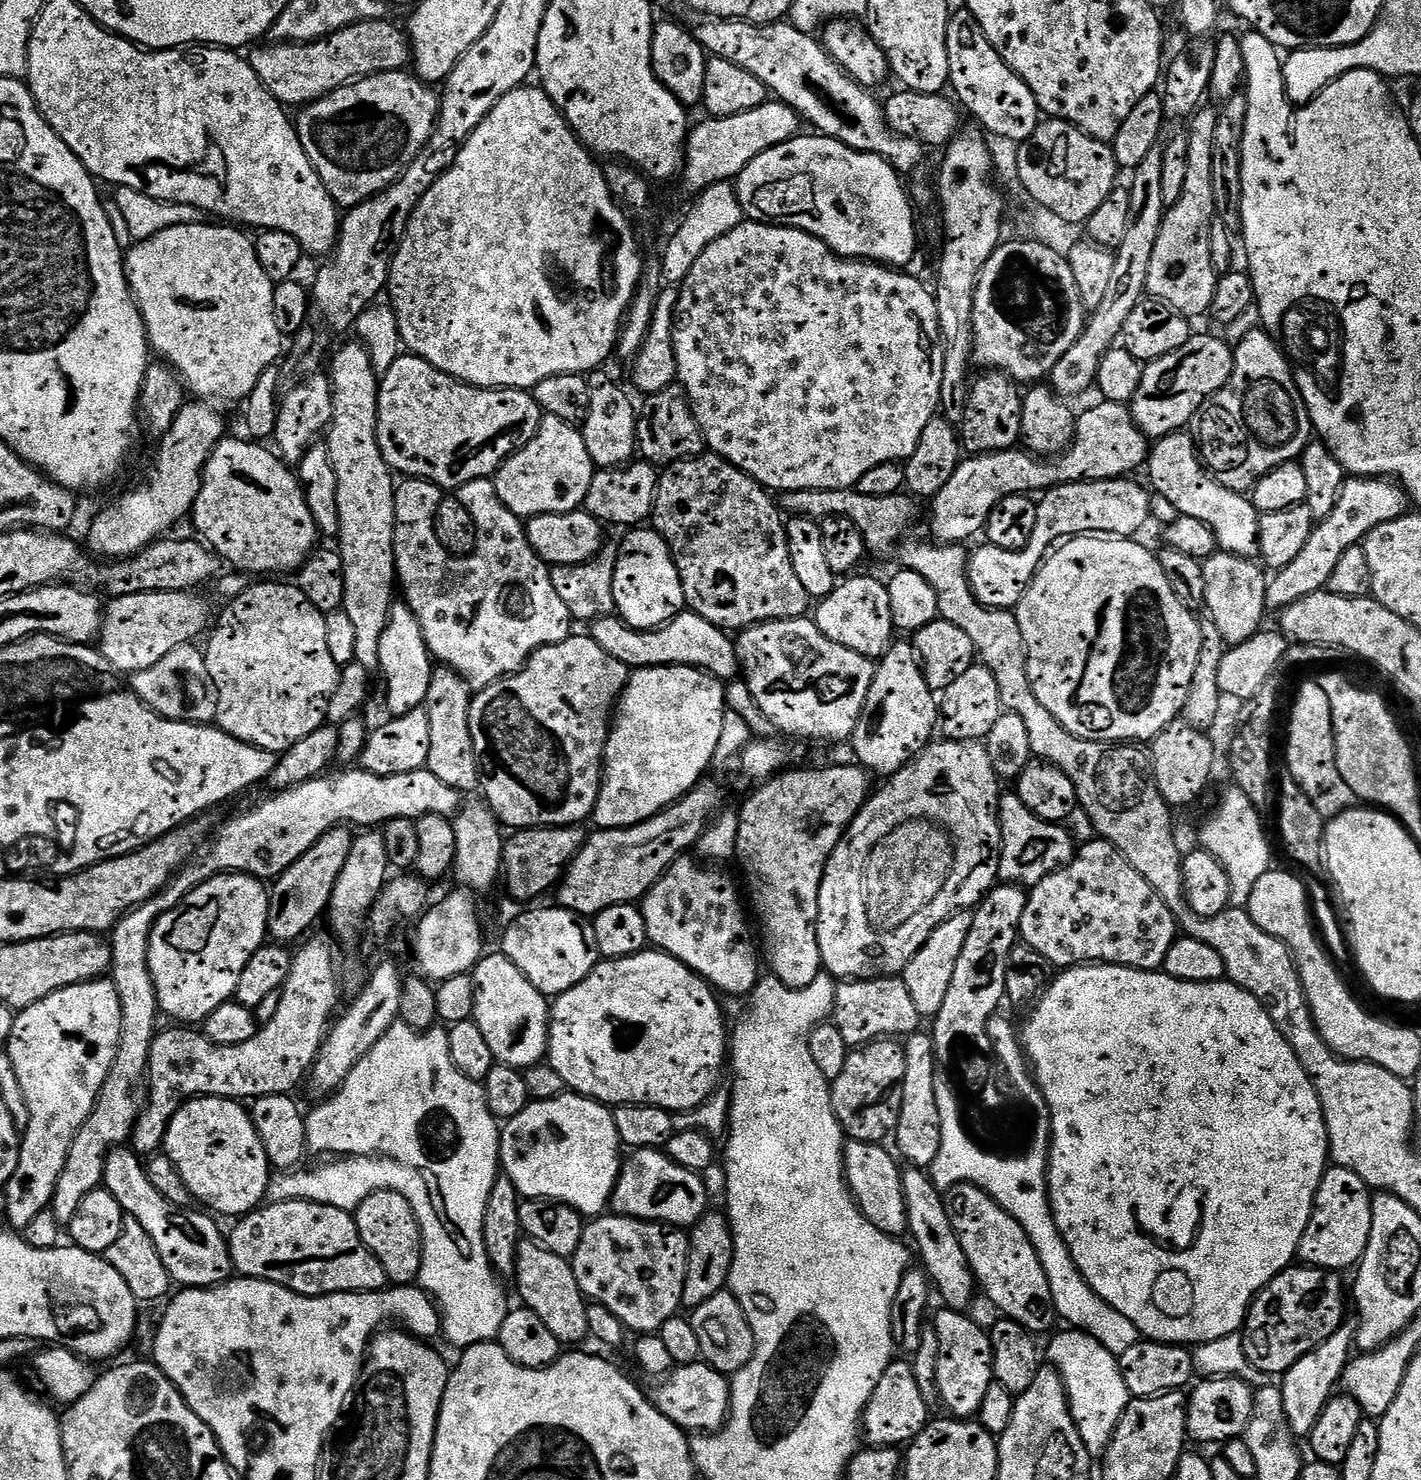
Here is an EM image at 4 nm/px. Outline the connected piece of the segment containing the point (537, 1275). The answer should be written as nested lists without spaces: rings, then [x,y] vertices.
[[[527,1238],[521,1239],[516,1255],[516,1288],[520,1291],[523,1307],[538,1314],[550,1334],[562,1346],[576,1346],[579,1340],[588,1340],[587,1308],[589,1301],[580,1293],[578,1278],[574,1278],[569,1257],[550,1254],[541,1244]]]

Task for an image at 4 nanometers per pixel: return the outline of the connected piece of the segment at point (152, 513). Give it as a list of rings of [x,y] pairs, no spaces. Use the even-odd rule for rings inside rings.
[[[185,402],[174,426],[159,437],[156,468],[148,472],[148,481],[128,492],[117,504],[104,508],[88,532],[89,553],[100,558],[136,556],[143,548],[161,539],[180,519],[187,517],[196,505],[204,481],[204,467],[220,440],[225,439],[224,420],[208,402]]]

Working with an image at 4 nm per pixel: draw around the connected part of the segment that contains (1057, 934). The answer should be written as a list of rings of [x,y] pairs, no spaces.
[[[1095,839],[1090,841],[1089,844],[1082,845],[1081,848],[1079,845],[1074,859],[1066,867],[1059,868],[1057,872],[1052,872],[1046,878],[1042,878],[1042,882],[1035,884],[1028,892],[1026,910],[1022,914],[1022,922],[1020,923],[1020,940],[1029,948],[1038,950],[1038,954],[1042,954],[1042,958],[1049,960],[1053,969],[1056,970],[1067,970],[1085,964],[1120,964],[1123,968],[1163,969],[1167,952],[1178,939],[1176,917],[1172,915],[1172,911],[1166,906],[1166,902],[1162,902],[1162,898],[1158,898],[1154,886],[1150,886],[1150,882],[1146,882],[1146,878],[1142,878],[1142,874],[1138,874],[1138,870],[1134,870],[1134,866],[1130,866],[1127,858],[1109,840]]]

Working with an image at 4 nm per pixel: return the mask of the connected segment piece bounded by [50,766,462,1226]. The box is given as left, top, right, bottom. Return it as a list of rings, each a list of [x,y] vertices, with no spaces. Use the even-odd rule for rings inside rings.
[[[352,766],[349,772],[340,772],[337,776],[325,774],[316,779],[300,784],[297,788],[287,788],[285,792],[272,794],[269,800],[261,802],[257,808],[252,808],[249,812],[240,812],[237,816],[232,816],[220,828],[220,833],[216,836],[216,845],[212,848],[212,853],[205,858],[204,864],[193,863],[185,867],[179,873],[177,880],[173,879],[164,891],[157,894],[152,900],[146,901],[142,906],[138,906],[134,911],[128,912],[116,923],[116,927],[110,933],[110,943],[112,946],[112,966],[110,969],[110,979],[114,987],[118,990],[118,1002],[122,1002],[122,1030],[120,1031],[120,1041],[116,1057],[112,1063],[110,1074],[106,1074],[106,1082],[96,1099],[96,1105],[91,1114],[86,1118],[86,1122],[78,1130],[74,1142],[70,1146],[70,1154],[66,1158],[66,1166],[62,1166],[62,1174],[56,1183],[56,1196],[50,1205],[50,1211],[54,1218],[58,1218],[61,1226],[66,1226],[78,1214],[78,1206],[86,1198],[86,1194],[96,1191],[104,1182],[104,1163],[108,1161],[108,1153],[114,1148],[127,1145],[136,1127],[136,1119],[144,1112],[144,1105],[148,1103],[148,1063],[150,1062],[150,1046],[154,1042],[158,1031],[156,1016],[161,1015],[160,1003],[154,990],[154,982],[150,974],[150,962],[148,961],[148,943],[152,928],[158,922],[158,918],[163,912],[179,904],[184,899],[184,895],[193,888],[196,888],[210,876],[217,873],[243,872],[249,876],[255,876],[257,880],[265,882],[275,881],[277,876],[283,874],[288,867],[322,834],[326,834],[331,828],[341,826],[357,826],[364,830],[372,830],[377,826],[382,826],[394,818],[410,818],[417,820],[425,814],[442,814],[452,818],[462,807],[461,793],[455,792],[446,782],[440,781],[427,767],[414,770],[410,774],[390,774],[389,776],[379,776],[370,774],[359,766]]]

